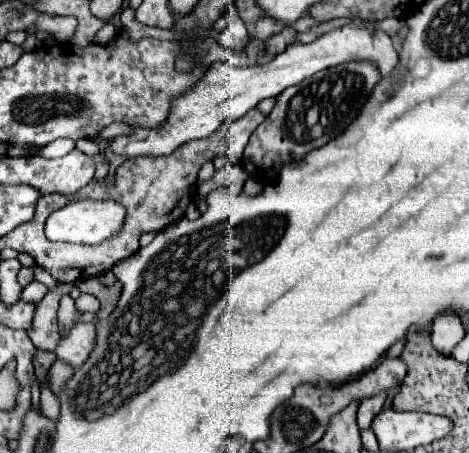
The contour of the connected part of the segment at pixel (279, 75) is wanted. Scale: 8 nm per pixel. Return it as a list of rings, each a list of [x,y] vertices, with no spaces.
[[[346,25],[342,29],[330,31],[316,41],[304,45],[304,43],[292,43],[288,45],[280,55],[276,55],[270,63],[254,65],[254,67],[234,67],[224,61],[216,61],[206,71],[204,79],[188,93],[180,95],[170,105],[170,115],[162,123],[162,127],[154,129],[140,129],[134,127],[134,133],[128,137],[114,137],[110,141],[110,147],[114,153],[124,153],[128,157],[138,155],[152,155],[162,157],[172,153],[182,143],[188,143],[192,139],[204,139],[212,135],[220,123],[234,121],[244,117],[250,109],[254,109],[262,99],[266,97],[278,97],[286,87],[300,83],[314,73],[348,63],[348,61],[370,61],[378,67],[382,77],[390,77],[394,69],[398,67],[398,51],[392,45],[392,39],[384,31],[368,31],[356,25]]]

